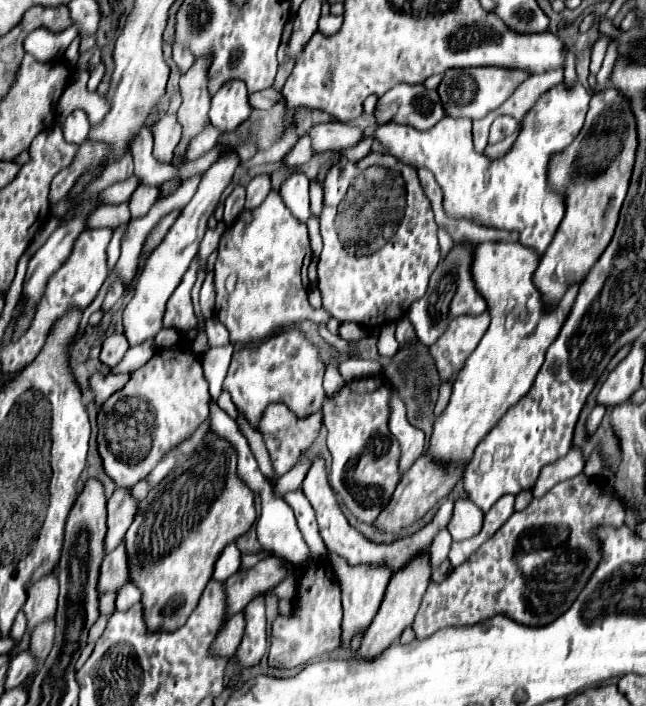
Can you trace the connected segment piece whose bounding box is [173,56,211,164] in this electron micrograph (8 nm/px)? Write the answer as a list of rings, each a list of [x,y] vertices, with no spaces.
[[[199,56],[199,58],[195,58],[193,66],[181,76],[179,88],[181,88],[183,104],[177,112],[177,118],[181,120],[181,126],[183,126],[183,140],[177,146],[173,164],[181,162],[181,154],[187,146],[187,142],[209,124],[209,116],[207,116],[209,104],[211,104],[211,94],[207,90],[209,66],[211,66],[209,56]]]

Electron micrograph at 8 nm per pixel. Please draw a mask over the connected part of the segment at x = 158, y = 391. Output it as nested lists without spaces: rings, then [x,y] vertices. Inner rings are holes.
[[[167,348],[159,350],[145,366],[131,374],[129,386],[121,392],[115,392],[99,410],[97,424],[99,424],[99,454],[103,458],[103,466],[107,476],[121,488],[131,488],[139,480],[143,480],[159,462],[161,458],[185,442],[195,428],[209,416],[209,390],[207,380],[201,368],[201,356],[195,356],[189,348]]]

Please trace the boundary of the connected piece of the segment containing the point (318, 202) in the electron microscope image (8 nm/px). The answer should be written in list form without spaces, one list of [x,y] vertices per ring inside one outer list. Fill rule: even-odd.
[[[311,180],[311,214],[319,218],[321,210],[323,210],[323,188],[315,180]]]

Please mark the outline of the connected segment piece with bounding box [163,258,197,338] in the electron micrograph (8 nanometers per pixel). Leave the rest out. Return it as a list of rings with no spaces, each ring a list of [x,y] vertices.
[[[197,258],[185,272],[183,282],[177,286],[177,290],[169,298],[165,318],[163,318],[163,326],[177,328],[181,338],[185,338],[185,334],[197,326],[197,318],[193,314],[193,304],[191,304],[191,296],[189,296],[193,284],[195,284],[195,274],[197,274]]]

